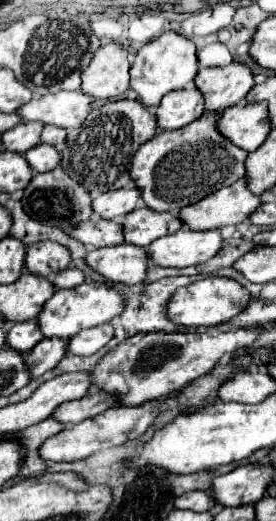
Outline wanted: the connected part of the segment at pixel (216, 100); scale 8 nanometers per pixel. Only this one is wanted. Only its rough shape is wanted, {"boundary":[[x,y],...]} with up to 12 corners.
{"boundary":[[247,64],[201,68],[195,86],[207,110],[245,100],[255,86]]}

